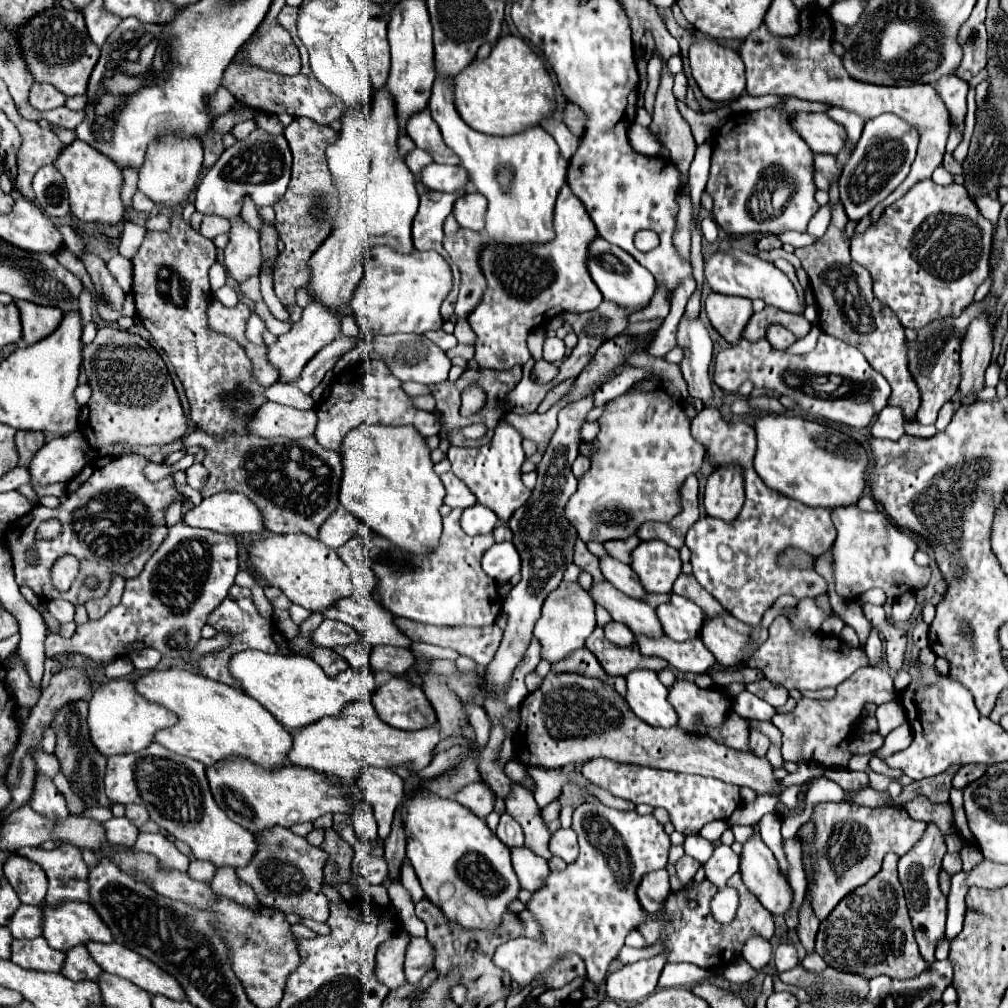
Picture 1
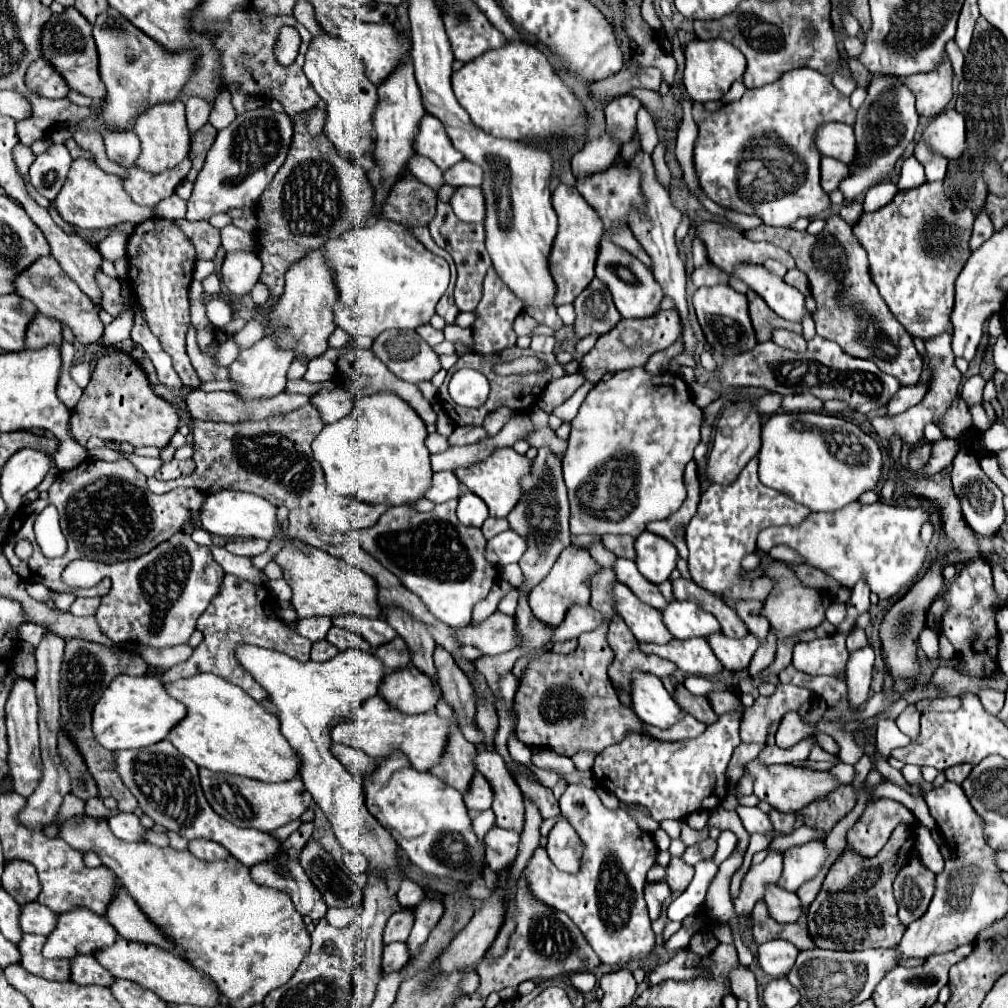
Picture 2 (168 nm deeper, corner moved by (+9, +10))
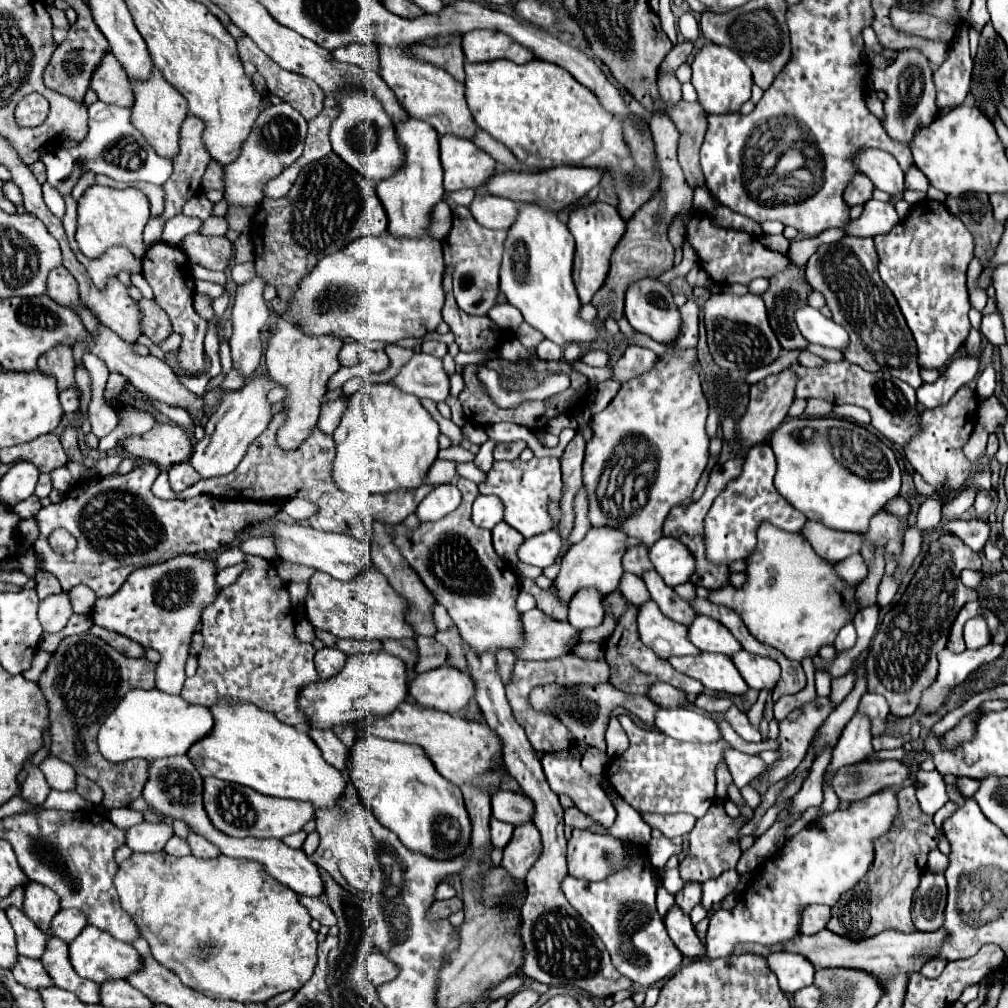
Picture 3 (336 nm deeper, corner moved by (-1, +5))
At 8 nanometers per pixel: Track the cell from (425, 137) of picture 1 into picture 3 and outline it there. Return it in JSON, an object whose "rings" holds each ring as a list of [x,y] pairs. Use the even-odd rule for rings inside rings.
{"rings":[[[450,134],[440,138],[440,160],[442,160],[442,168],[444,168],[444,188],[448,192],[464,190],[464,188],[480,190],[486,186],[486,182],[496,172],[496,160],[492,156],[488,156],[484,150],[480,150],[472,140],[454,138]]]}

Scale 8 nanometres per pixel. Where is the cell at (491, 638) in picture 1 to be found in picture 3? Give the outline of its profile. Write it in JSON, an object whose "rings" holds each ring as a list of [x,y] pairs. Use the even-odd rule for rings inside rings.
{"rings":[[[534,608],[530,612],[524,612],[522,622],[524,622],[524,644],[522,644],[522,648],[516,650],[516,658],[554,660],[554,658],[572,654],[572,648],[578,644],[578,634],[580,632],[576,628],[572,628],[568,622],[558,622],[558,620],[546,616],[538,608]]]}

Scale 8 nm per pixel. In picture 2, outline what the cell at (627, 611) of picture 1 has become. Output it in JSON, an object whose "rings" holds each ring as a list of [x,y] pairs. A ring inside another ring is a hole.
{"rings":[[[614,583],[612,597],[616,613],[626,621],[638,641],[666,643],[672,639],[666,625],[662,625],[660,611],[642,603],[626,585]]]}

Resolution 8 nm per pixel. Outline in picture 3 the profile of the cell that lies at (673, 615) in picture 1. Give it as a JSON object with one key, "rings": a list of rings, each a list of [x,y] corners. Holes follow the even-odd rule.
{"rings":[[[698,616],[688,626],[688,638],[694,646],[698,646],[702,652],[720,652],[726,656],[734,656],[742,650],[740,642],[714,618]]]}

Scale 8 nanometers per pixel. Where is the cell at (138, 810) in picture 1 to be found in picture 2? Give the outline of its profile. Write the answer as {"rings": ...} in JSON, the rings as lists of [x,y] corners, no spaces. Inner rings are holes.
{"rings":[[[84,639],[66,641],[66,653],[64,653],[62,673],[60,673],[60,693],[62,693],[60,725],[74,737],[78,749],[82,749],[82,755],[86,757],[86,765],[98,783],[98,791],[100,791],[98,795],[114,797],[118,801],[118,811],[122,811],[122,813],[134,813],[134,809],[138,807],[138,801],[126,789],[126,785],[122,785],[122,779],[118,777],[118,773],[114,773],[114,769],[110,769],[110,757],[114,757],[114,755],[112,755],[112,751],[106,751],[102,745],[98,745],[98,741],[94,739],[92,727],[90,727],[90,717],[92,717],[92,707],[96,705],[98,697],[102,695],[102,689],[106,689],[106,685],[116,675],[122,675],[122,673],[144,675],[146,671],[148,671],[148,665],[138,655],[134,655],[126,649],[120,649],[120,647],[108,649],[100,643],[90,643]]]}

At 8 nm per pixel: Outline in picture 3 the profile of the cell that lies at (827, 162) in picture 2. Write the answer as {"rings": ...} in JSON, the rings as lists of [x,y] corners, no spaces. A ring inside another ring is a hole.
{"rings":[[[856,174],[856,178],[850,182],[850,186],[844,192],[844,200],[848,202],[848,206],[864,206],[874,192],[874,184],[864,176],[864,174]]]}

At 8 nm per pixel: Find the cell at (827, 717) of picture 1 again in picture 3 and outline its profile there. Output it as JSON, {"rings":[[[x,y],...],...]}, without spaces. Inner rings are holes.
{"rings":[[[730,706],[726,712],[714,714],[714,716],[716,716],[718,720],[726,720],[726,722],[732,726],[732,730],[734,730],[738,736],[742,736],[746,742],[760,742],[760,740],[762,740],[760,732],[756,732],[756,730],[750,726],[746,714],[744,714],[742,710],[738,710],[736,706]]]}

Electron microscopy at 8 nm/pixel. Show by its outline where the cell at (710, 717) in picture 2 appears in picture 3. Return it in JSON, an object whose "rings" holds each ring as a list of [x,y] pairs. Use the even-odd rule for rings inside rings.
{"rings":[[[656,682],[648,688],[648,698],[658,704],[660,708],[678,708],[686,698],[684,692],[676,690],[674,686],[668,686],[666,682]]]}

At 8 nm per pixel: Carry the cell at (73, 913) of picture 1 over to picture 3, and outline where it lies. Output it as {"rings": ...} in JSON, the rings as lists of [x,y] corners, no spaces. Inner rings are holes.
{"rings":[[[86,926],[84,932],[70,944],[70,962],[78,976],[96,984],[104,984],[110,980],[126,980],[130,974],[136,974],[144,968],[142,956],[130,944],[116,942],[108,932],[96,926]]]}

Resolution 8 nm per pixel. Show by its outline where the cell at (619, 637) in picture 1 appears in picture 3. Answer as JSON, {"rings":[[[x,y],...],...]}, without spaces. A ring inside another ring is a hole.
{"rings":[[[580,588],[568,602],[568,622],[576,630],[600,626],[604,618],[604,594],[596,588]]]}

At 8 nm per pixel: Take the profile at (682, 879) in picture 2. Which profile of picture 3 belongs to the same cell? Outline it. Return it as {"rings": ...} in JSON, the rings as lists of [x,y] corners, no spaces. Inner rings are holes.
{"rings":[[[688,882],[688,884],[684,884],[684,888],[676,894],[676,906],[678,906],[684,914],[690,914],[690,910],[700,902],[700,898],[702,898],[702,884]]]}

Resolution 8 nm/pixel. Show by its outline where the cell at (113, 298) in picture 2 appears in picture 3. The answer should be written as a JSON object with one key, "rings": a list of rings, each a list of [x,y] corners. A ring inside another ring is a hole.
{"rings":[[[140,300],[140,308],[144,314],[144,334],[154,342],[160,344],[172,334],[172,324],[168,314],[154,302],[154,300]]]}

